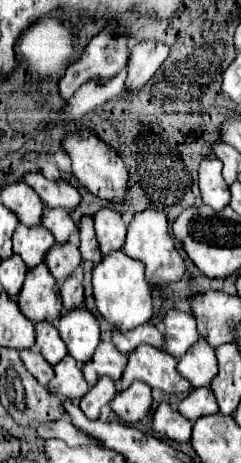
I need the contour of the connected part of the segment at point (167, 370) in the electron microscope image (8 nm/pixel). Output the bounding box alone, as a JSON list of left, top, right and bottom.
[121,345,191,395]

